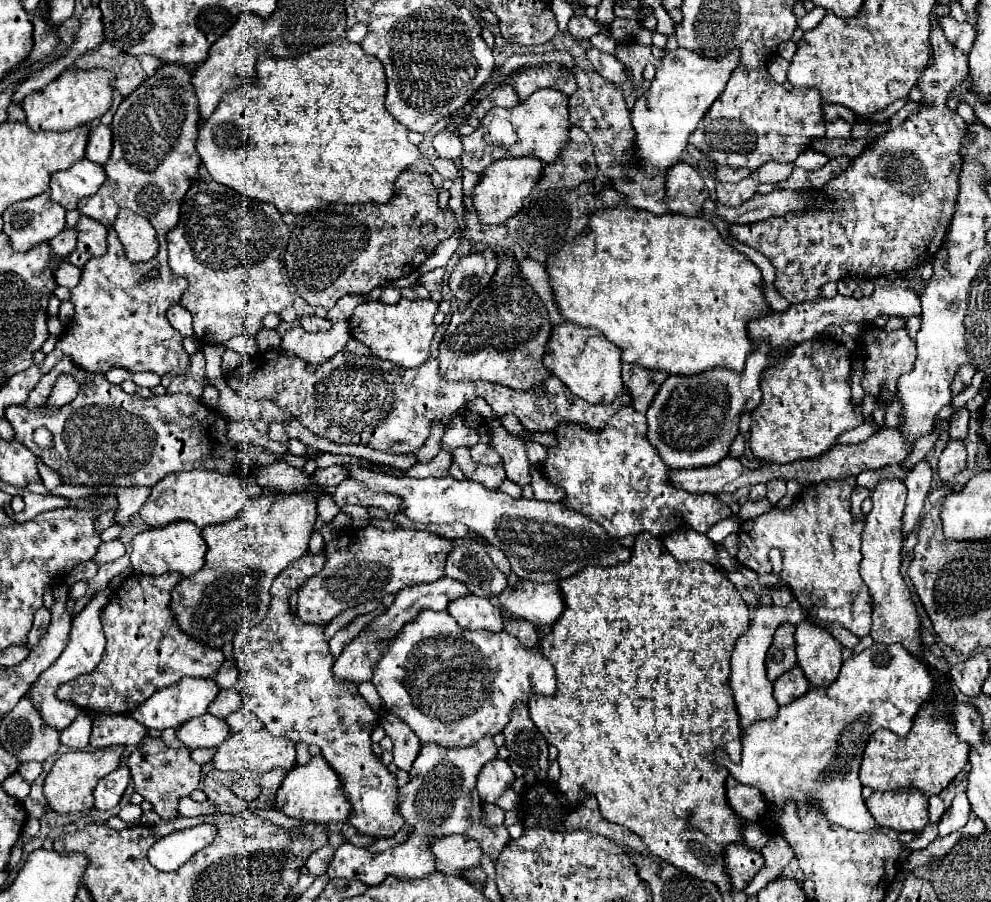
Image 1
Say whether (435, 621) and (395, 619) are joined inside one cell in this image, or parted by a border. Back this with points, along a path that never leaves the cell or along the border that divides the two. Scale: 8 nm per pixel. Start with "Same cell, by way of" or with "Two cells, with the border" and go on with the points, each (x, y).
Two cells, with the border (372, 681), (373, 668), (387, 653), (388, 647), (395, 639), (396, 633), (399, 633), (405, 624), (414, 622), (423, 610), (447, 611)

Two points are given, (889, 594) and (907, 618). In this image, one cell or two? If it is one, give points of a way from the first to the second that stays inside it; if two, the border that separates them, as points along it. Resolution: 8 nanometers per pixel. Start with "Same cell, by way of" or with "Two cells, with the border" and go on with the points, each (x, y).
Same cell, by way of (899, 605)

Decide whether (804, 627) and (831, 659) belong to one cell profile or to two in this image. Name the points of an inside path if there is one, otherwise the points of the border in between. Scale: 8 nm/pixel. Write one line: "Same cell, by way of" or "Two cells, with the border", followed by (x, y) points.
Same cell, by way of (830, 643)

